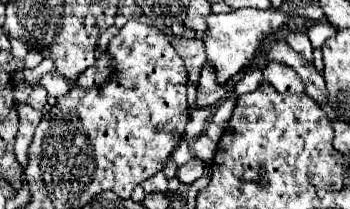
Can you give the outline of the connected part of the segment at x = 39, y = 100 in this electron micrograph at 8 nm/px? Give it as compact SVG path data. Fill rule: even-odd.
M36 85L36 87L32 89L32 93L28 95L28 101L26 101L26 103L28 103L32 109L42 111L42 109L46 107L46 99L48 99L48 93L44 91L44 87Z

